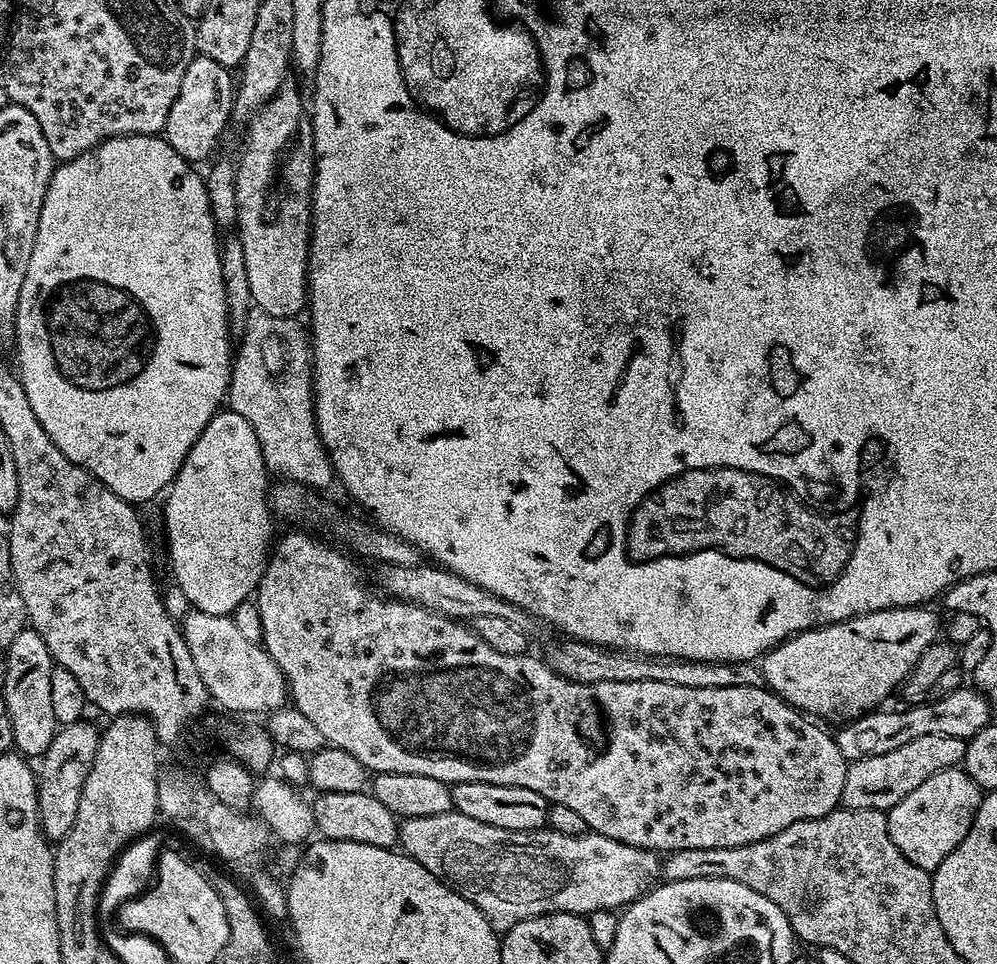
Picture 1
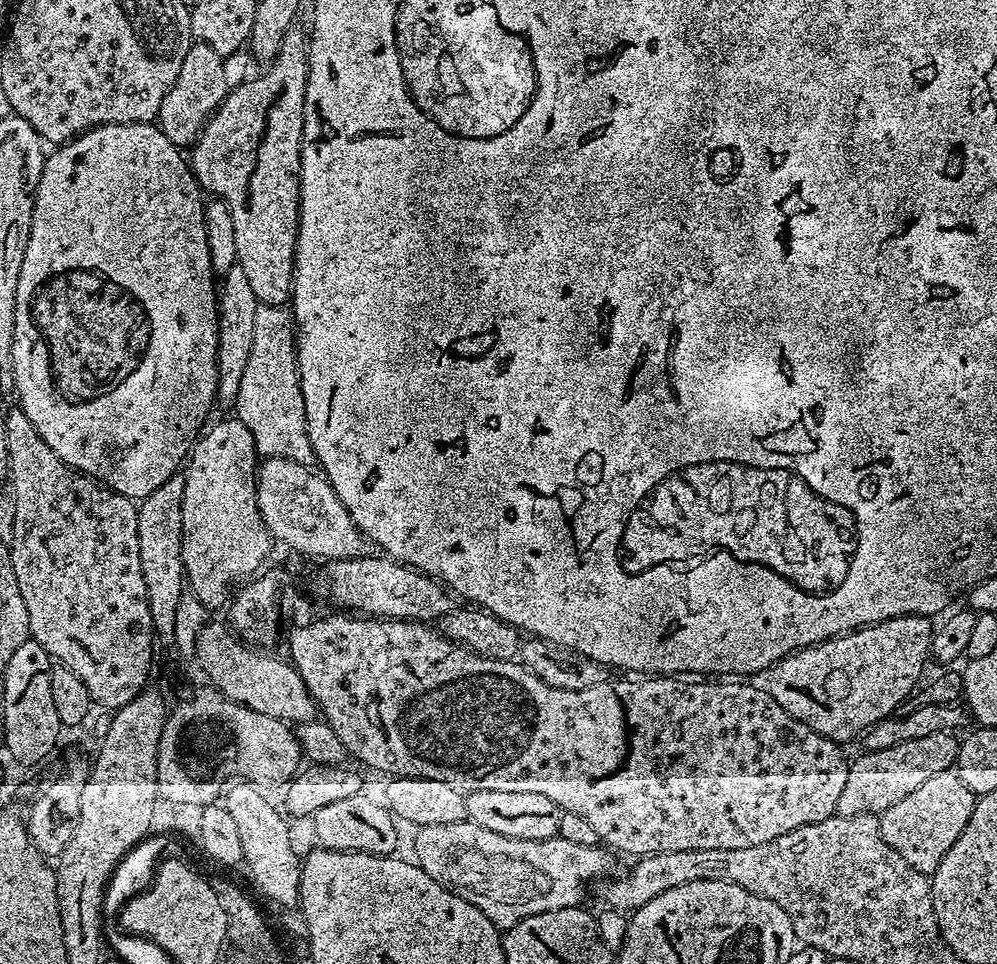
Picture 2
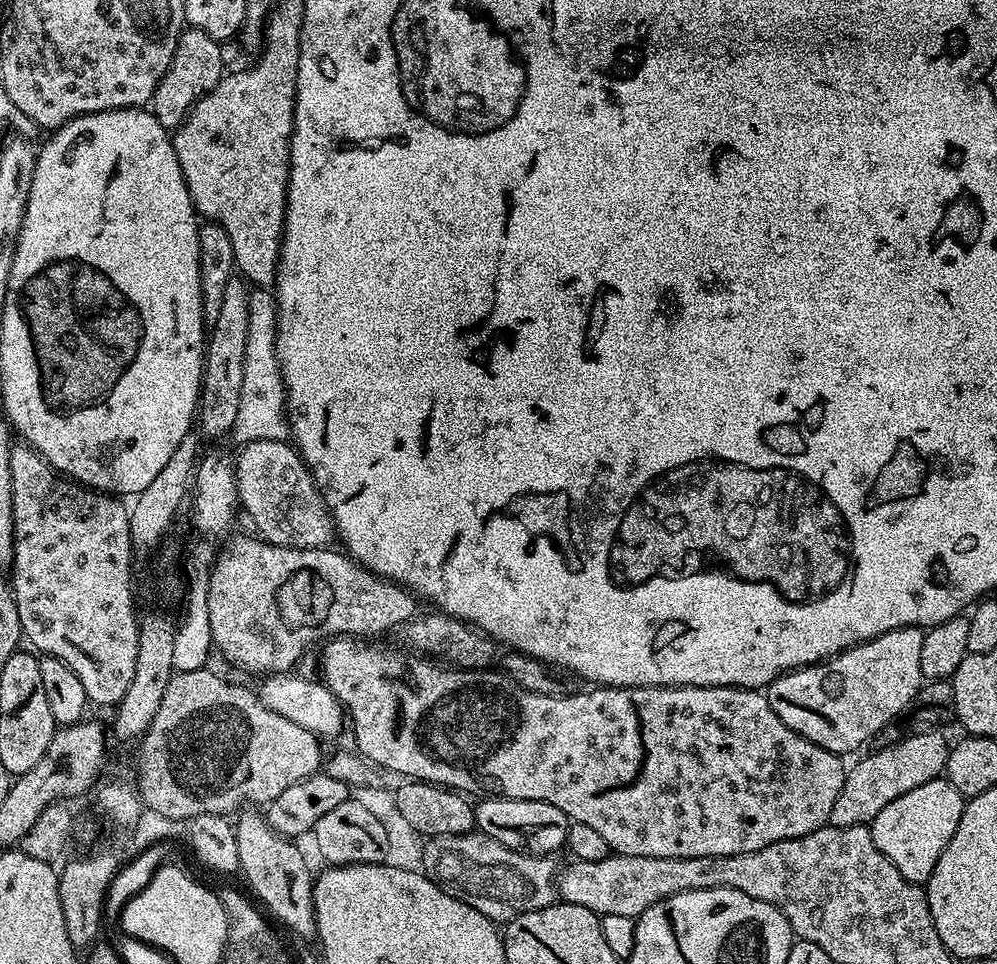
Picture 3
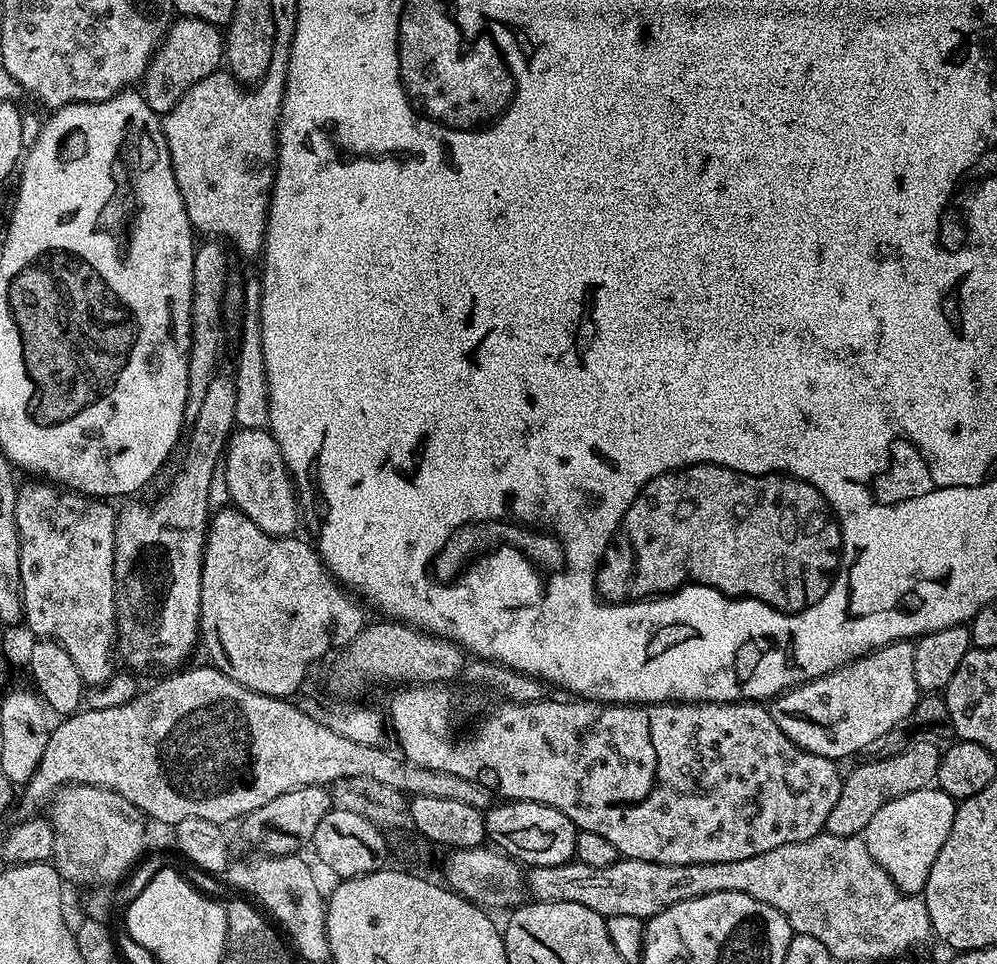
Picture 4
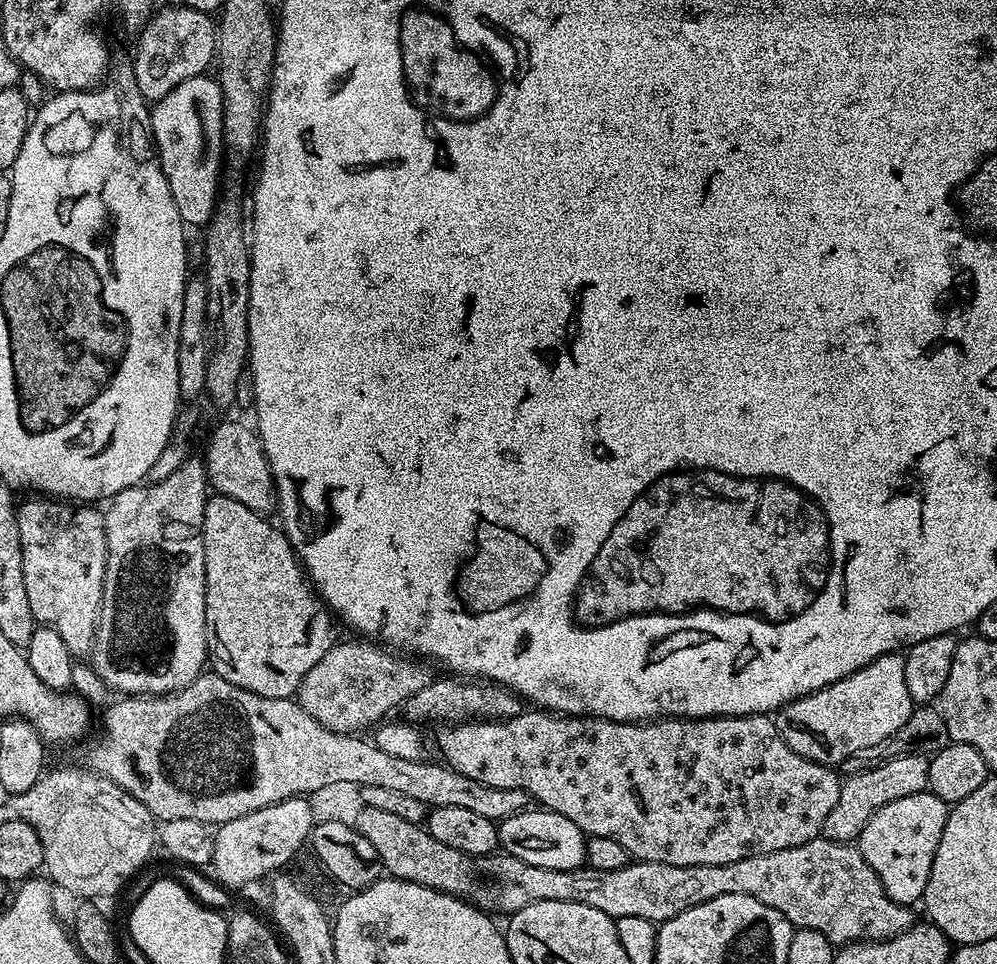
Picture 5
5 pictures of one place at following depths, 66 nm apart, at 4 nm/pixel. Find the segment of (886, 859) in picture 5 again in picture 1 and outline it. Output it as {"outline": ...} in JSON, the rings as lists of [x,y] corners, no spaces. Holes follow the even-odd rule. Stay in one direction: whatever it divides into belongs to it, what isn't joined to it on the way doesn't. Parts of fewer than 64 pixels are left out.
{"outline":[[[947,768],[926,778],[918,790],[910,790],[902,802],[887,809],[888,833],[905,858],[931,874],[966,838],[981,799],[981,788],[963,770]]]}

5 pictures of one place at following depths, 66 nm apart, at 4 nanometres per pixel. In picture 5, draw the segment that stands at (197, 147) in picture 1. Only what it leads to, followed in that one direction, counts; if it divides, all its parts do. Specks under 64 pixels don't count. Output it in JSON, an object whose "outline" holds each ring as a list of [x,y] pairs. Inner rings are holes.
{"outline":[[[175,6],[162,8],[149,16],[148,23],[139,29],[140,41],[136,44],[136,60],[131,61],[138,90],[148,102],[166,98],[166,94],[170,94],[174,86],[182,86],[186,78],[205,75],[209,71],[208,67],[211,64],[213,67],[217,59],[217,25],[209,13]]]}

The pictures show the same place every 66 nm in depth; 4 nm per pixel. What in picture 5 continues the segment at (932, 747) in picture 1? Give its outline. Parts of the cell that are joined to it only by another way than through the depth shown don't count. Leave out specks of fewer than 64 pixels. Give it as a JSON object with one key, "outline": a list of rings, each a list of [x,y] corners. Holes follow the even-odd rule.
{"outline":[[[905,752],[901,755],[885,759],[885,764],[876,764],[865,772],[856,772],[849,780],[845,779],[840,786],[838,802],[834,802],[830,814],[826,814],[826,822],[822,822],[820,836],[839,844],[852,844],[859,841],[866,822],[882,806],[890,802],[898,802],[898,798],[906,798],[910,794],[925,791],[928,786],[930,766],[929,757],[919,752]]]}

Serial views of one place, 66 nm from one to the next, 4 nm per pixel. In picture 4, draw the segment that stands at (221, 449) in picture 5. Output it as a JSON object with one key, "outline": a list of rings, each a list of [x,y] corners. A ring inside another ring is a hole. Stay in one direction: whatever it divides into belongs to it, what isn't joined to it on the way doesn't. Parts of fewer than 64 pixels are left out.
{"outline":[[[238,428],[233,431],[222,460],[222,480],[223,476],[231,498],[229,501],[260,530],[278,537],[290,536],[297,531],[297,489],[280,447],[267,429]]]}

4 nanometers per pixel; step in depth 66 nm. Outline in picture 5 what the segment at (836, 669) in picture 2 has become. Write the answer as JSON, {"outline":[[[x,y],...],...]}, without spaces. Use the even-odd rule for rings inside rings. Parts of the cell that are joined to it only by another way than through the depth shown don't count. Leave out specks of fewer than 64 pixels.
{"outline":[[[889,654],[822,690],[783,704],[776,709],[774,719],[778,734],[794,754],[837,766],[867,748],[879,749],[910,718],[913,707],[910,690],[906,690],[904,656]]]}

